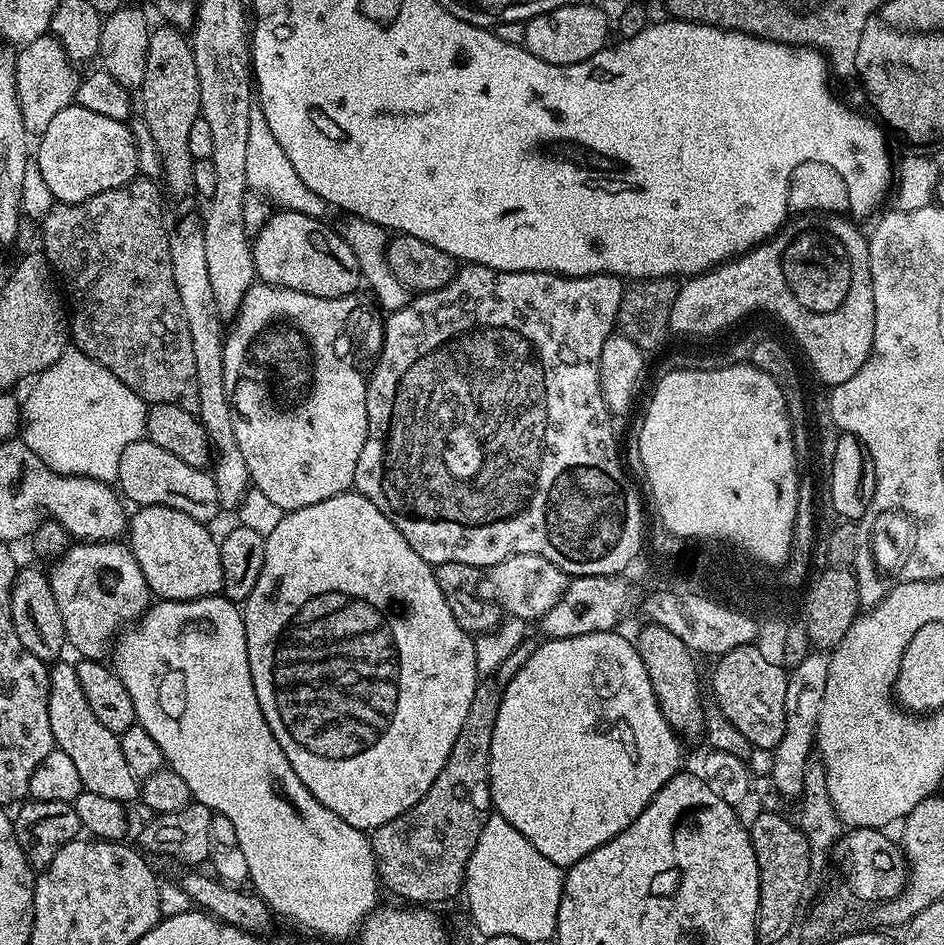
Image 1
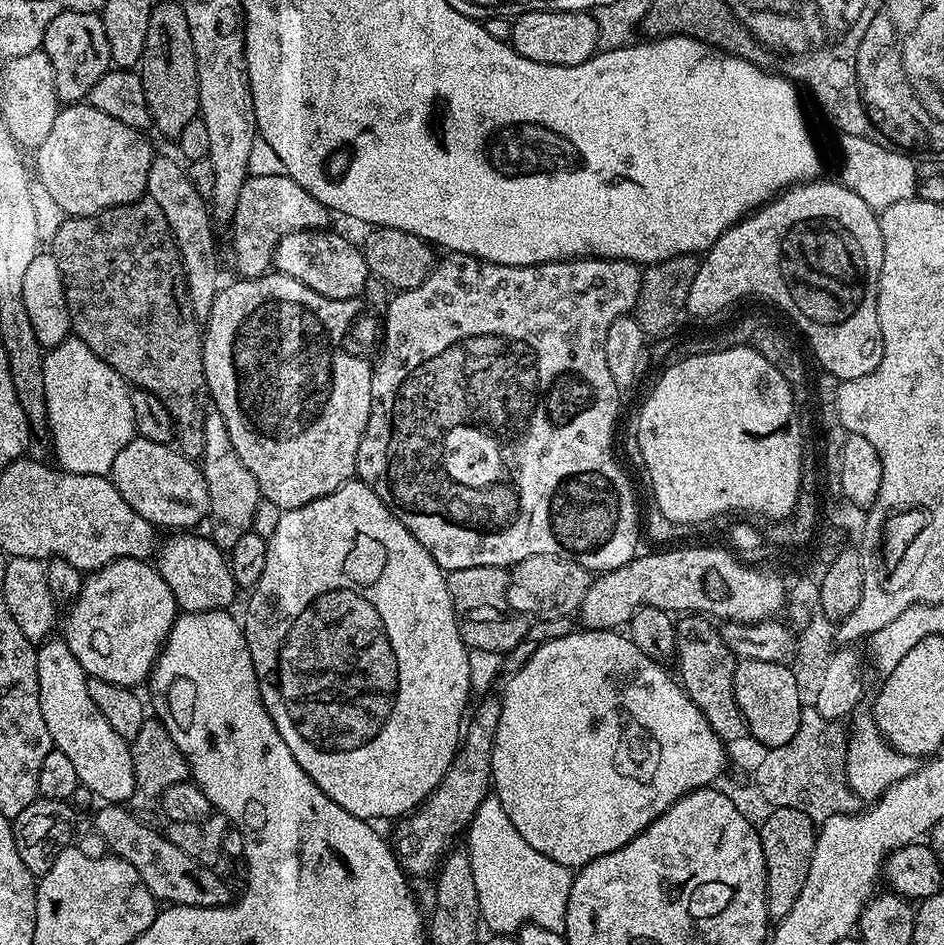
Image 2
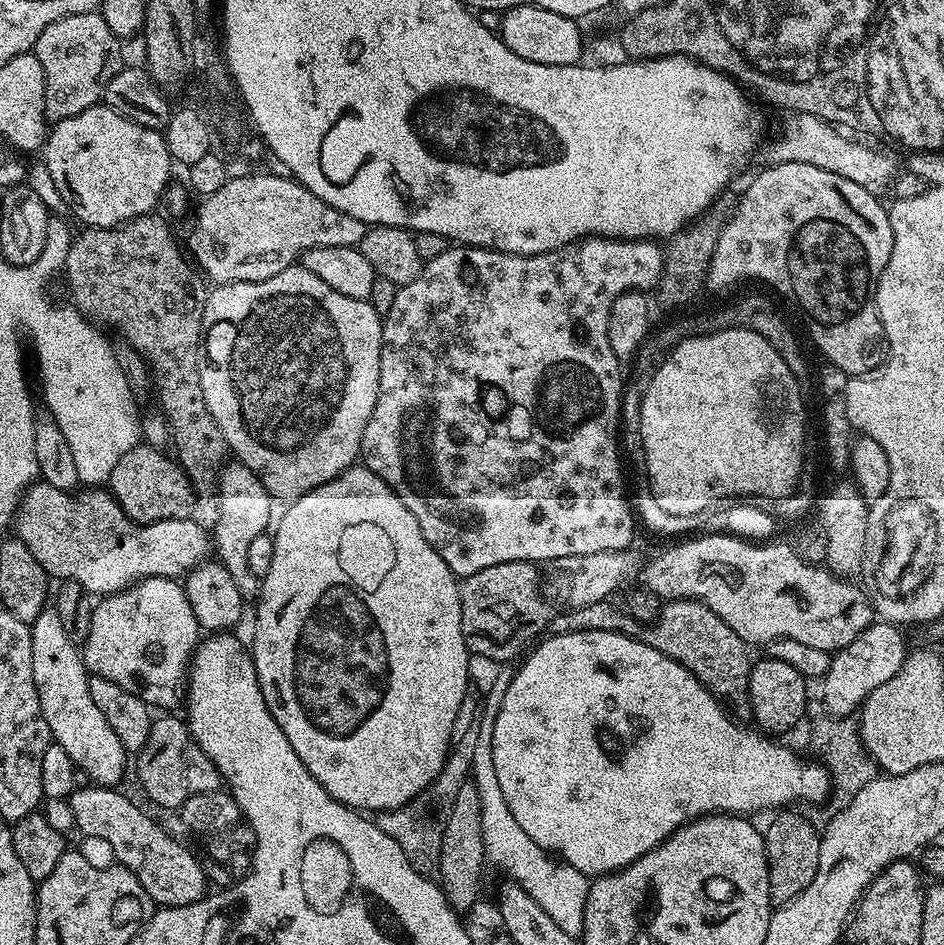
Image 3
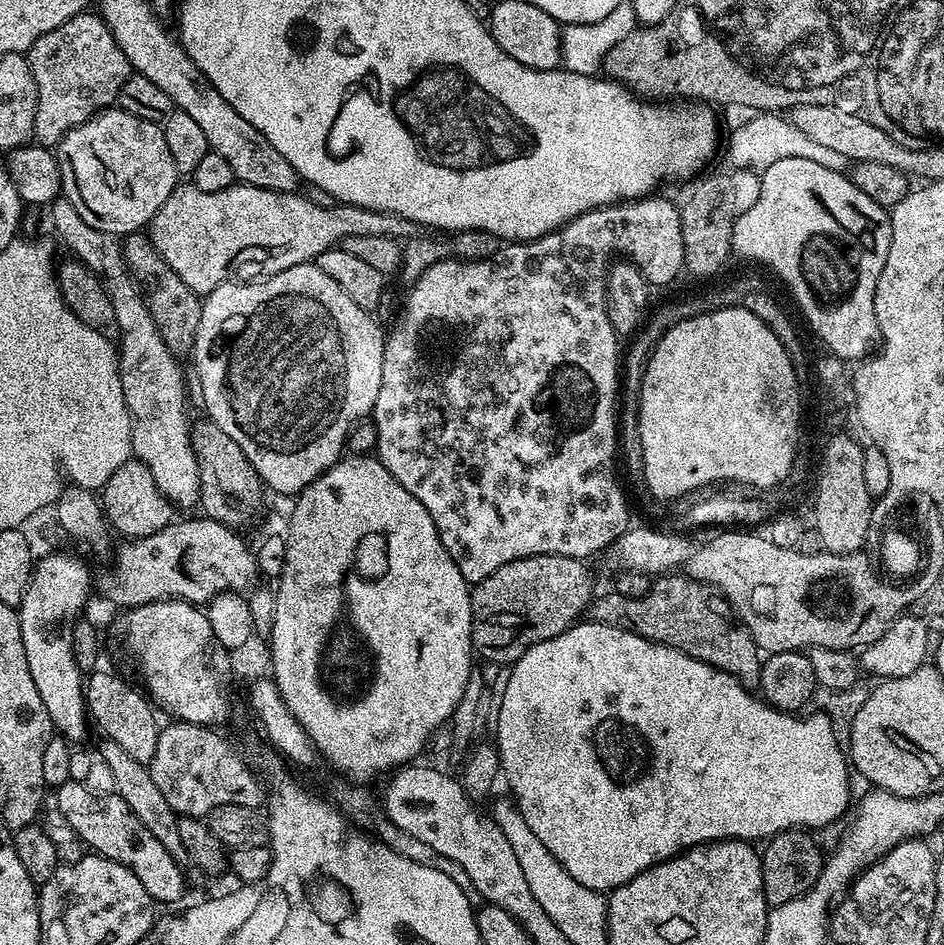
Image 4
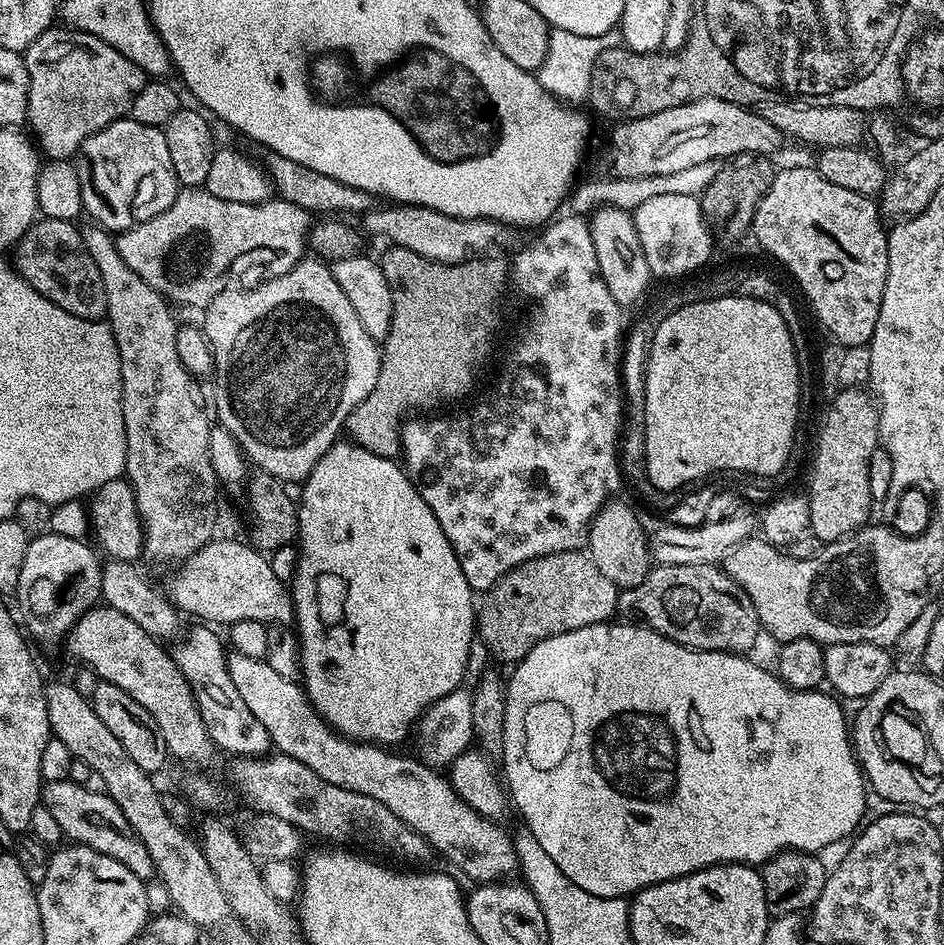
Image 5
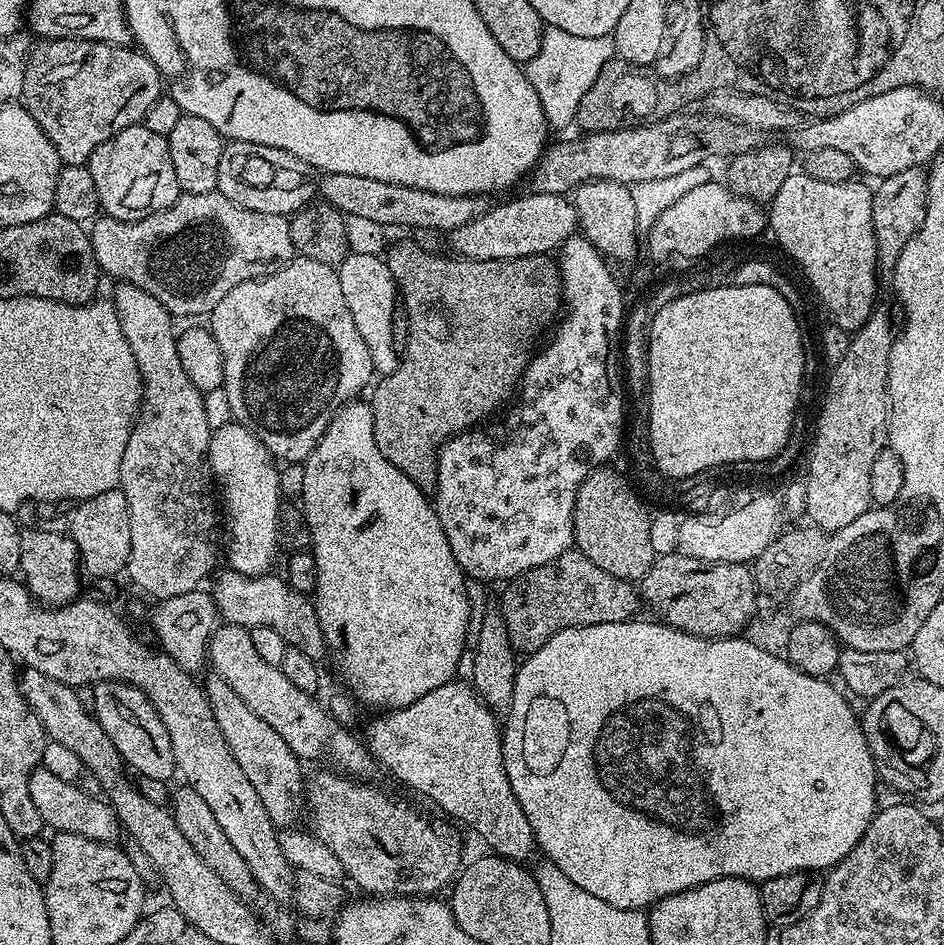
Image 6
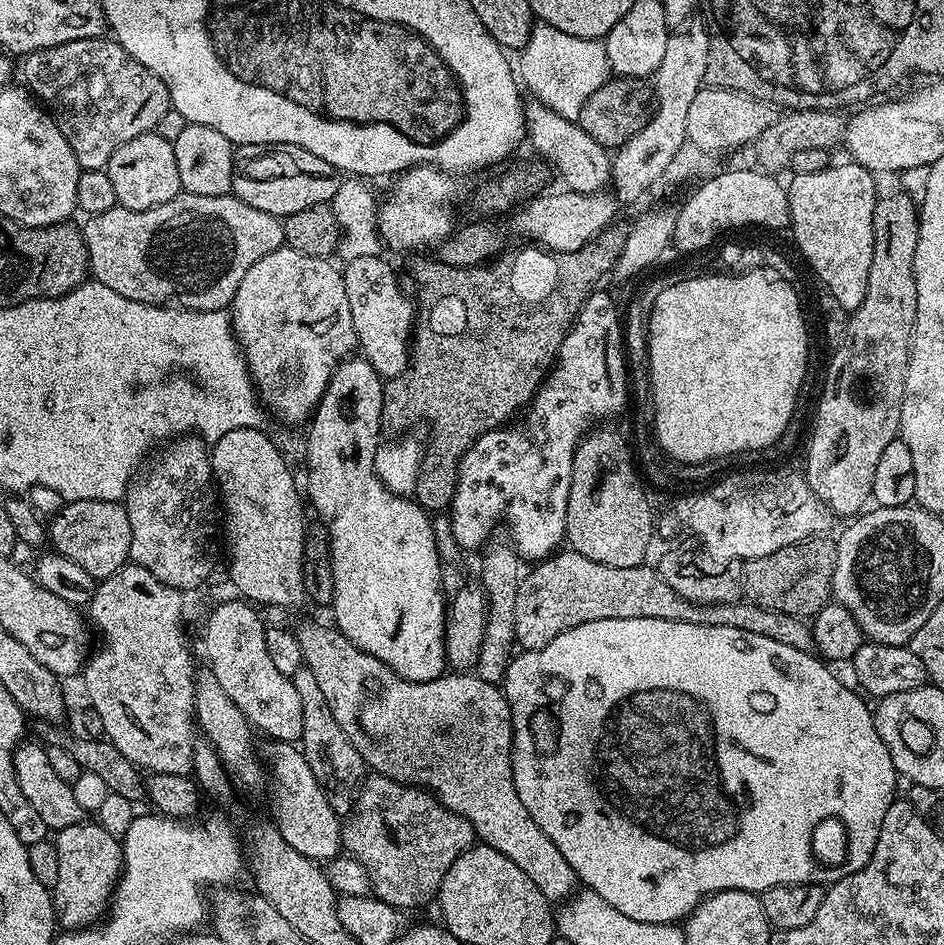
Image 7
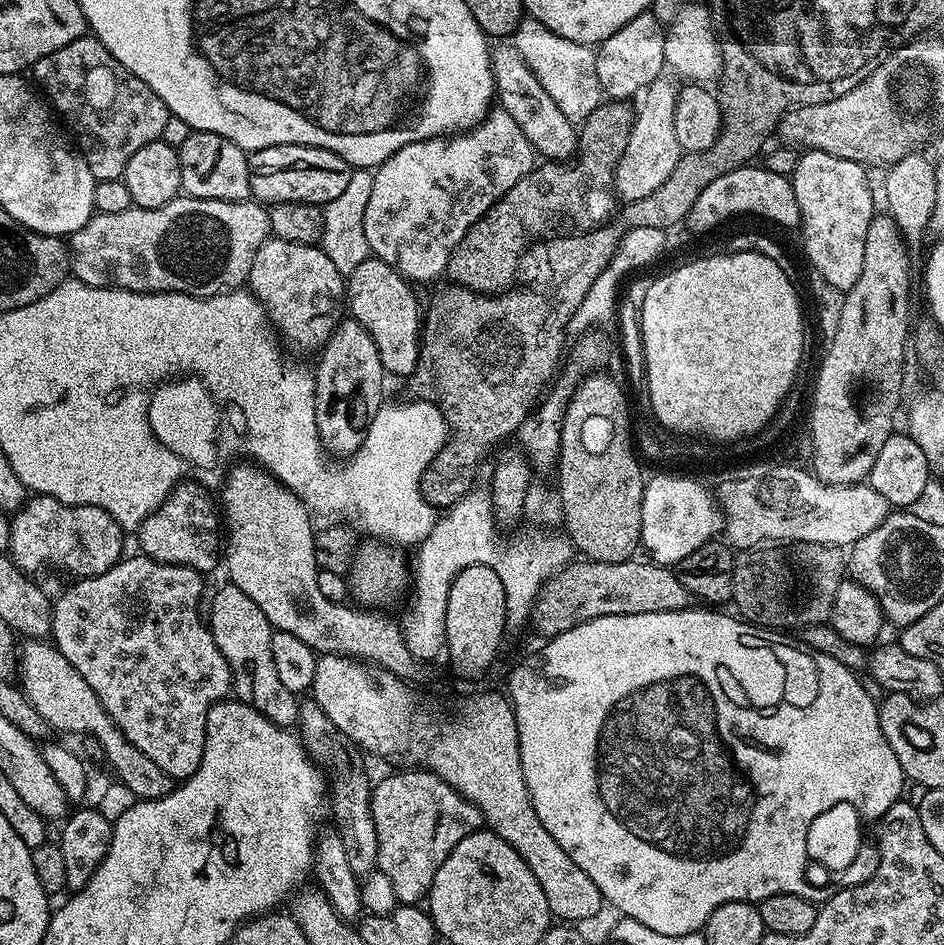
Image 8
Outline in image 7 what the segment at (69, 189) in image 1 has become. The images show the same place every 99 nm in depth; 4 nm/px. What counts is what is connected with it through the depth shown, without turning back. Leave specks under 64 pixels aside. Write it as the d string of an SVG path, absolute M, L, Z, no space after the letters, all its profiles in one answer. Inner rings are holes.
M155 130L130 138L114 150L106 169L119 207L130 210L146 210L170 198L180 195L182 189L178 178L178 162L174 162L172 142L162 138Z

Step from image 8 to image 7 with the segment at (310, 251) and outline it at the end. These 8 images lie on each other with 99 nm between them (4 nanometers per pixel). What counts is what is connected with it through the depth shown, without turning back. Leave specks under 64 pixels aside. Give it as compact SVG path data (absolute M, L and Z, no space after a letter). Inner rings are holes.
M281 246L266 254L266 258L258 258L258 262L246 270L246 278L238 282L238 290L230 305L232 333L240 344L248 364L248 375L252 377L257 393L269 409L272 407L282 419L292 424L303 425L311 417L324 397L334 370L349 359L357 347L344 273L332 262L328 258L310 258L310 254L298 254L298 250Z

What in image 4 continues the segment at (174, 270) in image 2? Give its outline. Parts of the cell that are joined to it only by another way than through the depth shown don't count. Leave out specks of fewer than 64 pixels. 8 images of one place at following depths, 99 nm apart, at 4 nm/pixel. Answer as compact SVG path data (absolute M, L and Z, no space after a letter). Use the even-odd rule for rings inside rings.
M143 231L123 237L122 247L128 271L140 285L144 305L148 308L150 318L154 320L154 326L158 326L158 334L162 334L162 342L166 342L166 346L177 358L187 357L194 346L198 322L202 318L201 297L194 290L190 290L190 286L186 286L186 282L182 282L182 278L178 278L178 274L174 274L170 266L166 266L151 239ZM207 418L198 419L192 425L192 445L198 462L198 474L200 475L200 502L199 507L204 508L203 515L210 520L217 520L219 524L233 530L243 529L243 524L248 524L260 512L264 504L264 492L266 485L260 479L260 475L250 466L250 458L242 454L242 446L230 438L230 434L224 433L218 425Z

